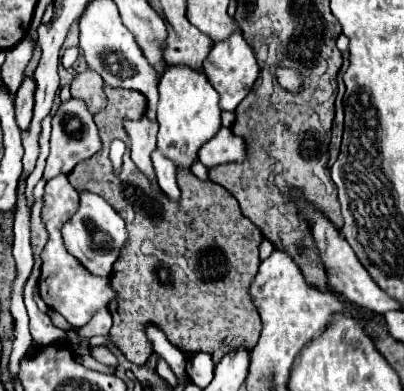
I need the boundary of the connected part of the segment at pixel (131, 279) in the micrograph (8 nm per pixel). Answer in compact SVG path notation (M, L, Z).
M104 87L104 93L108 105L94 115L102 149L78 163L68 175L68 181L78 191L88 189L104 197L126 221L128 245L124 245L124 253L116 259L110 275L118 291L118 297L110 303L114 317L110 329L112 343L126 359L142 365L152 353L152 343L144 335L144 325L152 321L166 333L170 343L184 353L210 351L216 363L234 347L248 345L252 349L262 331L260 315L248 293L260 265L260 229L240 213L236 197L232 197L228 189L212 181L200 181L188 171L178 173L178 185L182 185L180 205L170 199L162 201L164 197L150 187L148 179L132 163L128 151L124 153L120 173L114 173L108 145L114 139L128 145L124 119L140 119L146 109L146 97L132 89L114 87Z

